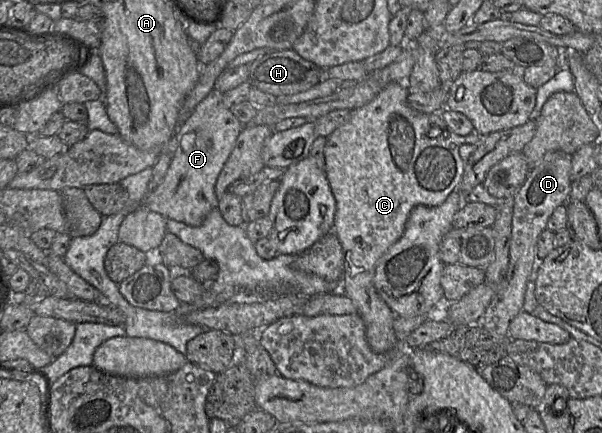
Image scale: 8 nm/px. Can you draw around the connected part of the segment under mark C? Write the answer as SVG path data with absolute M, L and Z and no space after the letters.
M390 82L386 84L372 101L362 107L350 111L348 121L334 130L328 137L326 137L326 144L324 147L324 172L336 202L333 232L338 238L344 254L344 273L340 284L340 291L338 292L350 298L354 303L355 307L357 308L357 313L363 319L365 324L366 340L370 348L376 353L386 353L397 346L397 338L393 327L396 315L376 292L373 284L377 263L383 254L402 236L405 223L411 210L415 206L438 206L442 204L454 190L457 190L462 180L465 164L460 156L460 148L466 144L475 145L482 137L475 131L469 135L460 136L451 132L447 128L446 132L442 132L437 129L437 126L426 126L430 122L430 114L425 114L411 108L407 102L407 96L408 88L404 82Z

